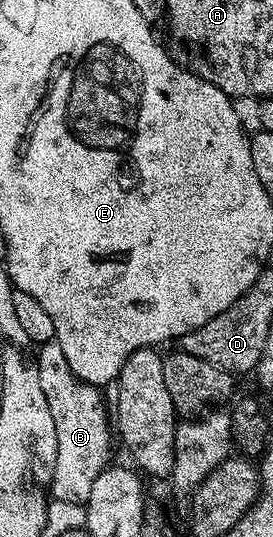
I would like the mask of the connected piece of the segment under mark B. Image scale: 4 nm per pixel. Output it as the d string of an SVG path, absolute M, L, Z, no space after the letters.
M56 340L39 346L37 353L40 354L35 354L34 364L46 395L46 404L50 407L50 415L54 415L54 431L58 435L58 459L54 463L50 493L64 505L84 507L90 499L94 479L98 479L100 472L109 464L112 441L114 445L110 413L104 410L101 390L78 380L74 371L70 371L66 355L62 355L62 347Z

